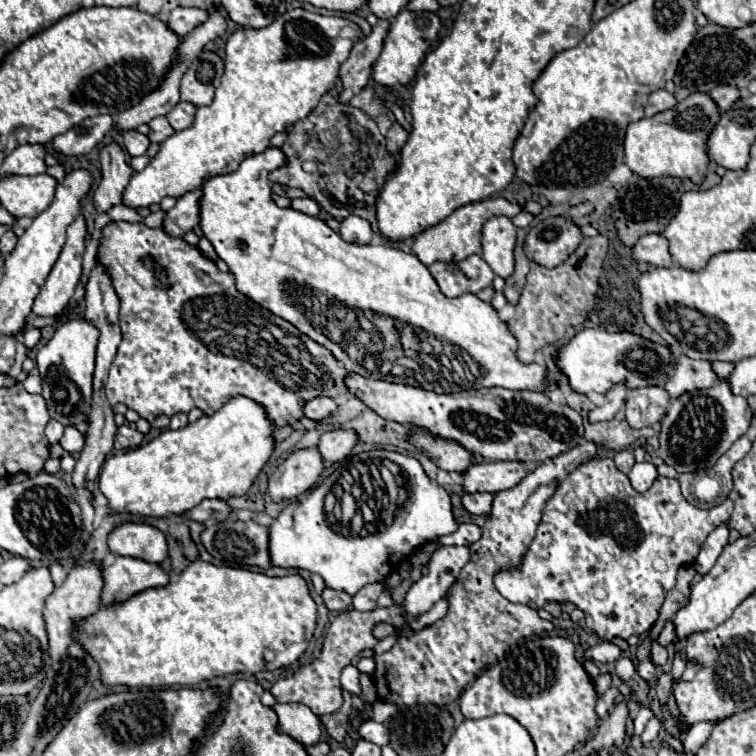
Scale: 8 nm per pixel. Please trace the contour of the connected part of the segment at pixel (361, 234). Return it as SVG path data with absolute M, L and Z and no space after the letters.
M349 215L347 219L341 221L341 237L349 243L359 243L359 245L367 245L373 239L373 229L371 223L367 219L361 219L357 215Z

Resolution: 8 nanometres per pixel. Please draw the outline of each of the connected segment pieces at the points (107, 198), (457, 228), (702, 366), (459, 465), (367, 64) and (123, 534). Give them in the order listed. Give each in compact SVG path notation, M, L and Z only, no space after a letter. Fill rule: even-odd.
M115 141L99 149L99 161L101 161L103 175L93 195L93 203L95 203L95 209L103 213L113 205L121 205L121 193L135 171L125 163L125 153Z
M485 199L485 201L477 201L477 203L469 203L469 205L463 205L459 209L455 209L447 219L443 219L441 223L421 231L415 241L413 241L413 255L417 255L417 259L423 263L423 265L431 265L435 261L441 261L441 263L459 263L463 259L467 259L469 255L475 255L475 253L481 253L481 227L483 223L489 219L489 217L495 217L495 215L507 215L507 217L515 217L523 210L523 206L519 204L512 204L505 199Z
M681 355L677 357L675 363L677 363L675 371L673 375L669 375L663 387L671 399L677 399L687 391L713 387L717 383L717 375L713 373L709 361L695 361L689 359L687 355Z
M415 429L415 433L411 435L411 441L423 449L423 453L437 463L437 467L445 469L445 471L457 471L463 473L469 465L471 465L471 457L469 451L463 449L459 443L453 441L443 441L433 437L427 431Z
M379 19L377 25L371 29L371 35L359 39L353 45L349 59L341 65L341 71L339 71L339 77L343 81L343 91L339 95L341 103L347 103L353 95L361 93L363 87L367 85L371 75L371 65L381 53L381 45L387 29L389 29L389 21Z
M123 523L111 531L109 549L113 555L135 557L155 565L163 565L167 559L165 535L145 523Z

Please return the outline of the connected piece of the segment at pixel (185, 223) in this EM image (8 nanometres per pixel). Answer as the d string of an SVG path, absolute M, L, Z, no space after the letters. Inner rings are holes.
M201 189L185 193L183 197L177 199L177 205L167 211L165 227L163 227L165 233L173 237L181 237L185 231L193 229L199 223L201 211L197 211L197 199L201 199Z

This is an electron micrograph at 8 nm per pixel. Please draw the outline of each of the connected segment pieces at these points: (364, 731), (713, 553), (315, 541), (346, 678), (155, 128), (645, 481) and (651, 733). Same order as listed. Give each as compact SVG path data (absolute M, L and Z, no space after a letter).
M373 719L365 721L359 727L359 735L361 735L361 739L367 739L367 741L379 745L379 747L383 747L383 745L389 743L389 731L387 731L387 727L381 725L381 723L375 723Z
M723 523L721 527L717 527L717 529L705 539L705 543L703 543L703 547L701 547L701 553L699 553L697 561L695 561L695 571L697 571L699 575L707 575L707 573L711 571L713 563L717 563L723 547L727 545L727 537L729 537L729 527L727 527L727 523Z
M377 449L358 455L361 461L367 459L388 459L401 467L405 479L405 499L397 501L391 511L387 511L387 523L377 523L377 535L337 535L329 529L326 513L323 511L323 497L341 476L336 470L319 487L309 491L303 501L289 503L275 523L269 527L269 555L271 563L277 567L295 567L307 569L309 573L319 573L325 579L325 585L331 589L347 591L355 595L361 587L383 581L397 565L419 545L433 541L435 537L449 535L457 529L457 523L451 513L451 499L447 491L429 481L423 473L423 467L413 457L398 452Z
M347 665L343 671L341 671L341 687L349 693L355 693L359 695L361 693L361 687L359 687L359 675L357 675L357 669L353 665Z
M157 117L157 119L153 119L151 123L149 123L149 127L151 127L151 131L149 131L149 139L153 141L153 143L163 143L167 137L171 137L175 131L173 131L173 127L169 125L169 121L165 119L165 117Z
M647 461L645 463L635 463L631 473L629 473L629 481L631 481L633 489L641 491L641 493L647 491L653 485L655 479L657 479L657 469L655 469L655 465L651 465Z
M653 717L653 719L647 723L647 729L645 729L645 733L641 735L643 743L649 743L649 741L653 741L653 739L659 735L659 731L661 731L661 721L659 721L657 717Z

